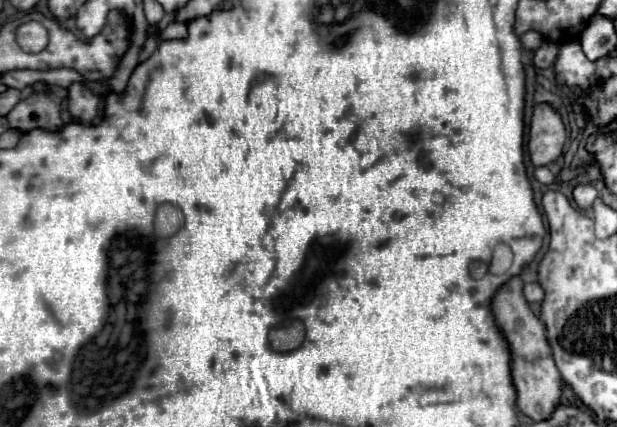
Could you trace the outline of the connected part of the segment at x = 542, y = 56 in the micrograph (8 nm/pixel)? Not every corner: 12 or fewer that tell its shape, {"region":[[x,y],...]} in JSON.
{"region":[[544,41],[534,53],[534,65],[552,67],[558,45]]}

